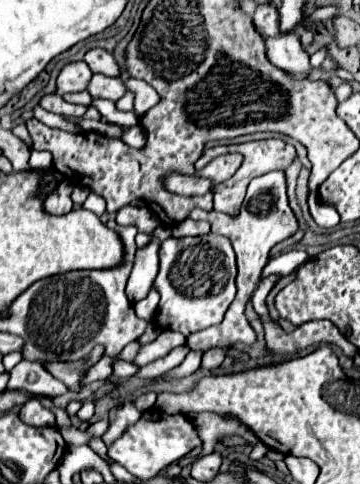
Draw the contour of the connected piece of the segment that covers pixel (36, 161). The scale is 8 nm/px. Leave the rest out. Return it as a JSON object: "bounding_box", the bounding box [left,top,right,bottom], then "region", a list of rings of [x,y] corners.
{"bounding_box":[29,150,53,170],"region":[[[33,150],[29,162],[31,162],[31,168],[47,168],[47,170],[53,168],[49,152],[37,152],[37,150]]]}

